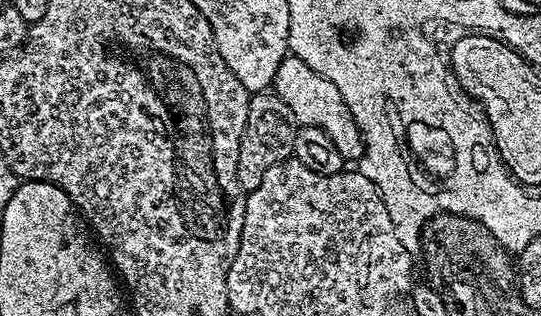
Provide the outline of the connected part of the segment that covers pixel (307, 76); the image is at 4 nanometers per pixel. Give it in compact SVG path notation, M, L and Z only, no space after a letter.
M288 54L287 58L281 61L275 74L273 94L281 97L285 105L289 105L296 124L321 128L329 141L337 145L337 153L341 153L345 161L357 161L363 155L363 138L357 129L357 121L353 121L353 113L349 113L349 105L345 105L345 97L341 97L333 81L309 69L309 65L301 61L301 57Z

